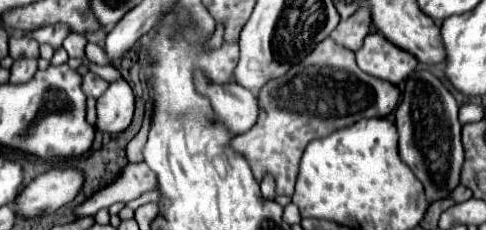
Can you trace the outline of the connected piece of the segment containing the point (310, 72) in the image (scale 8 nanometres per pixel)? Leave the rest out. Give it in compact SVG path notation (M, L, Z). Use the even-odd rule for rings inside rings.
M327 37L309 53L309 57L305 57L305 61L293 65L285 77L267 81L261 87L257 101L257 125L253 125L253 129L245 135L233 135L229 147L249 161L257 183L261 183L261 177L269 173L275 179L277 195L291 197L307 143L327 137L341 127L349 127L361 117L387 117L399 103L399 89L389 81L363 73L355 63L355 53L351 49L343 49L343 45L337 45L331 37Z

